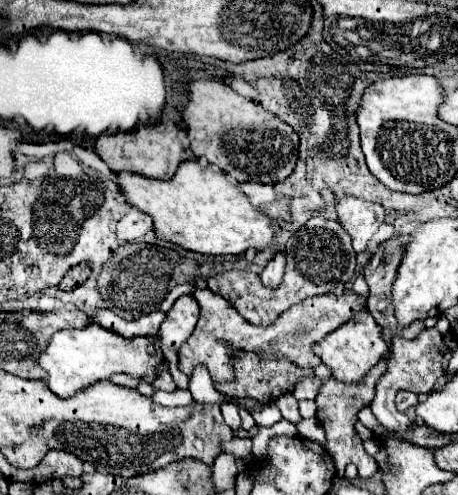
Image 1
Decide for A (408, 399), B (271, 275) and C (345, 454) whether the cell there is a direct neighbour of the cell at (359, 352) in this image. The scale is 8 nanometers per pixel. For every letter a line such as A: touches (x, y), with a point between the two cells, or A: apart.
A: apart
B: apart
C: touches (361, 378)

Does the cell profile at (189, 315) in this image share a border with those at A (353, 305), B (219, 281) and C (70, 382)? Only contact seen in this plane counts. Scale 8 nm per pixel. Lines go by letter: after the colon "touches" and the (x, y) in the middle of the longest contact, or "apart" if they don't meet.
A: touches (188, 337)
B: apart
C: touches (160, 346)

